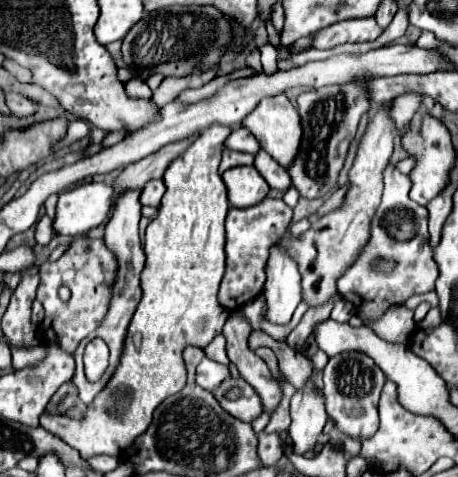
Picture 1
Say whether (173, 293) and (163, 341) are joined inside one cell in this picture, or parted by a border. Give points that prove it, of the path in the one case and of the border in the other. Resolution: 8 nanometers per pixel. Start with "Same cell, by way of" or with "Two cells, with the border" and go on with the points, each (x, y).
Same cell, by way of (170, 318)

